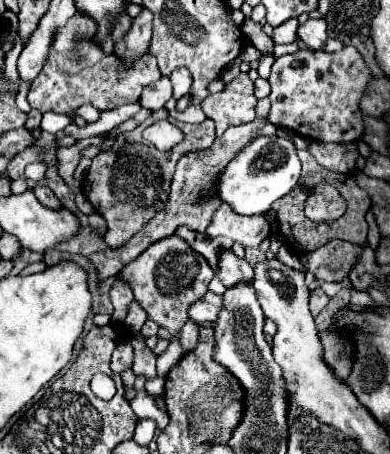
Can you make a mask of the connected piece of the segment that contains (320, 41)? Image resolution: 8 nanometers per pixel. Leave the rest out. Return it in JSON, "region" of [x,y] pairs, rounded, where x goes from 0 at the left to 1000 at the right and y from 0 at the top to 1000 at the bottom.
{"region":[[[790,42],[764,59],[764,77],[795,108],[831,108],[841,90],[841,51],[831,42]]]}

